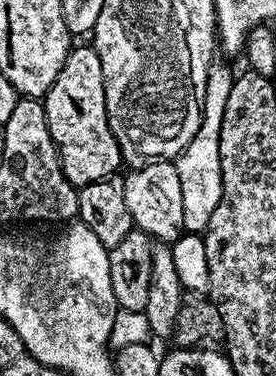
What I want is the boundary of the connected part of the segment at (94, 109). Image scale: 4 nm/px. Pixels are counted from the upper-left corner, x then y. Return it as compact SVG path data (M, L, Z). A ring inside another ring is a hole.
M93 46L71 47L70 54L67 56L56 82L52 82L52 86L46 92L44 103L48 130L52 134L54 145L58 148L58 157L62 159L62 169L70 184L79 189L85 184L91 184L104 179L106 176L115 175L119 171L118 167L123 167L122 152L118 149L118 143L106 117L104 70L100 66L100 58Z

